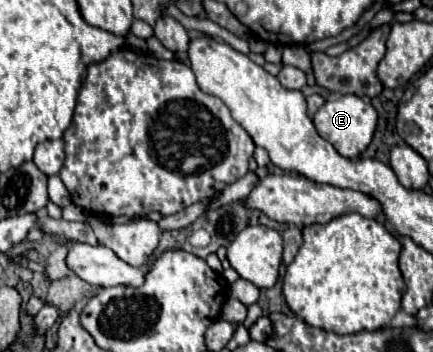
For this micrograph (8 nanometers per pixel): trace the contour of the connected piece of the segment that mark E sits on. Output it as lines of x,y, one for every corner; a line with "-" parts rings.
344,94
344,96
338,96
334,100
328,100
316,112
316,116
312,120
314,120
314,126
316,126
318,134
324,136
324,140
328,140
342,156
358,158
368,148
368,144
374,136
378,114
376,114
372,104
366,104
356,94

